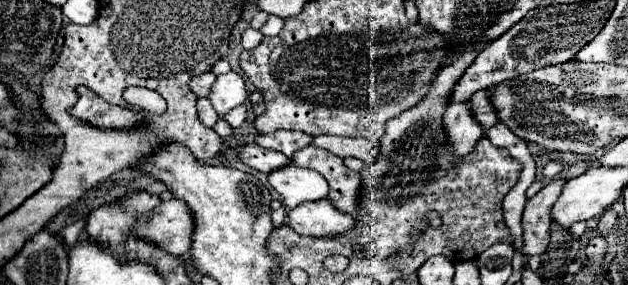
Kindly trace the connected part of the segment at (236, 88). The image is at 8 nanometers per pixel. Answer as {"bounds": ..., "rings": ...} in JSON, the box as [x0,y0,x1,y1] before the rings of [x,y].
{"bounds":[208,71,248,117],"rings":[[[236,71],[220,75],[216,79],[208,99],[220,117],[224,117],[230,109],[246,103],[248,93],[246,93],[246,85],[244,85],[242,75],[238,75]]]}

